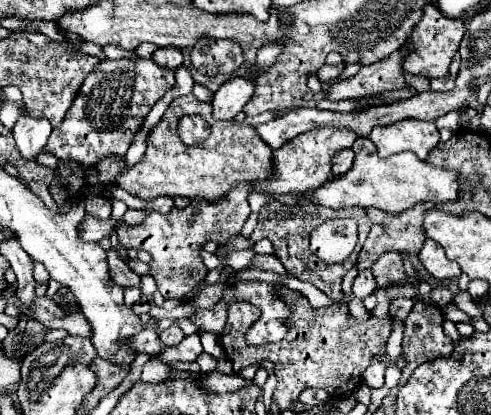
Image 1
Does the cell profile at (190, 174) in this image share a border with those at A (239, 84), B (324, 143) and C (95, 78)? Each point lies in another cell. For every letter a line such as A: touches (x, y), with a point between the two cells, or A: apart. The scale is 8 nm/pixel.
A: touches (215, 119)
B: touches (273, 171)
C: touches (93, 165)

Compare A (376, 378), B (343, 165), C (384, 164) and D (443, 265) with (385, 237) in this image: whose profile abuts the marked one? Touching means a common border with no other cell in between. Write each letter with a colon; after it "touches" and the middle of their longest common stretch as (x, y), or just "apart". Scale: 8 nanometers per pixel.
A: apart
B: apart
C: touches (404, 210)
D: touches (422, 247)

